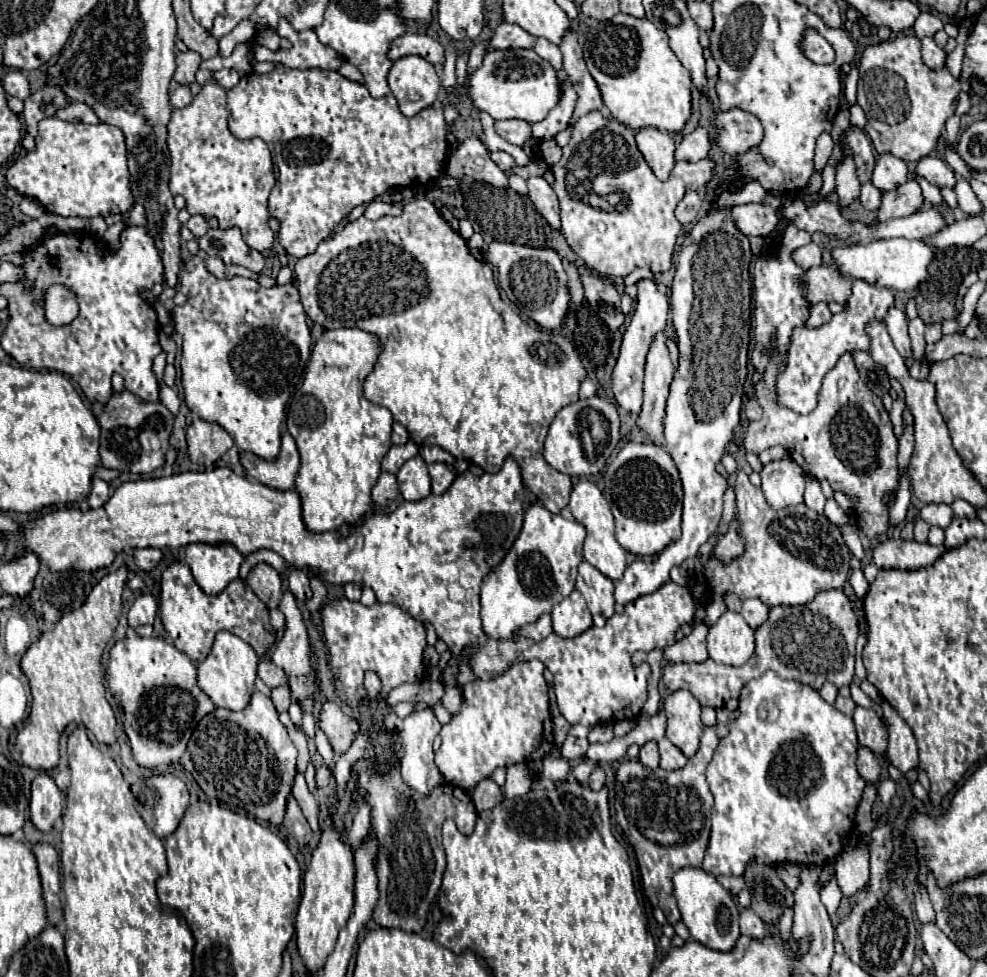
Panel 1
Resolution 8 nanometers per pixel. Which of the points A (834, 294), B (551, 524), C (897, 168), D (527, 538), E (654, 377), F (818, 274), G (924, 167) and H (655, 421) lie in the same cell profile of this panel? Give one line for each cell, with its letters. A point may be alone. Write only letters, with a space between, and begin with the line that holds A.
A F
B D
C
E H
G

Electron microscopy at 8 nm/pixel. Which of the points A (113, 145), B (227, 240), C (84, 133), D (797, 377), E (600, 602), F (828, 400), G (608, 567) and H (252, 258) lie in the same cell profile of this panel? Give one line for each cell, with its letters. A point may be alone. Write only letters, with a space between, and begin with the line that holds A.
A C
B H
D
E
F
G

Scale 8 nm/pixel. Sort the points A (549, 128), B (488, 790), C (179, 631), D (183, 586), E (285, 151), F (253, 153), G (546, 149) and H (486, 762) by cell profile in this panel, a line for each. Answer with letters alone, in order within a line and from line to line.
A
B
C D
E
F
G
H

